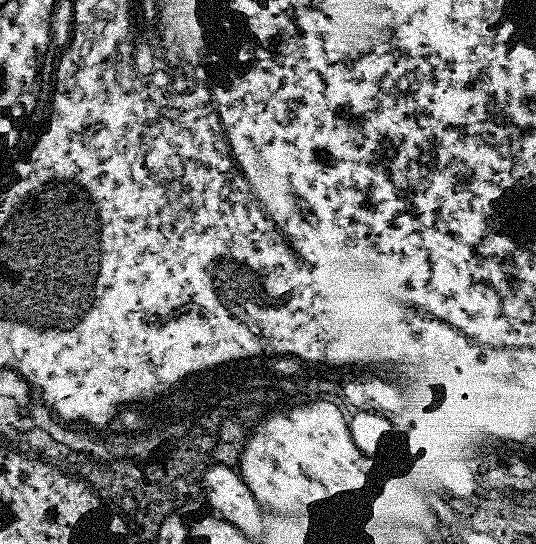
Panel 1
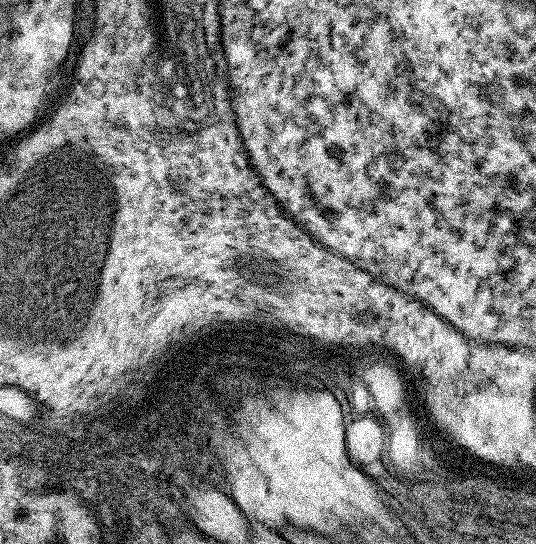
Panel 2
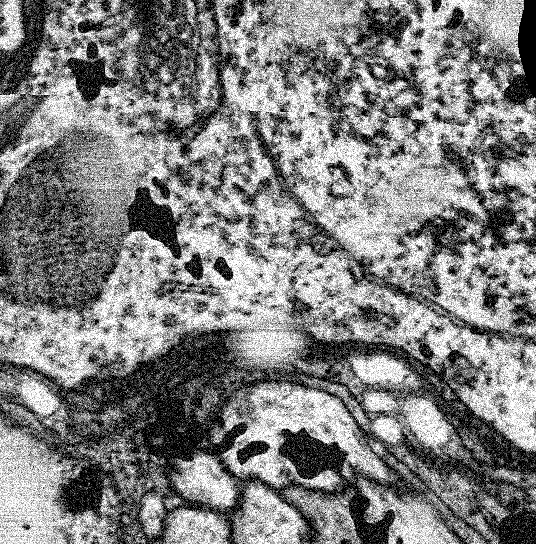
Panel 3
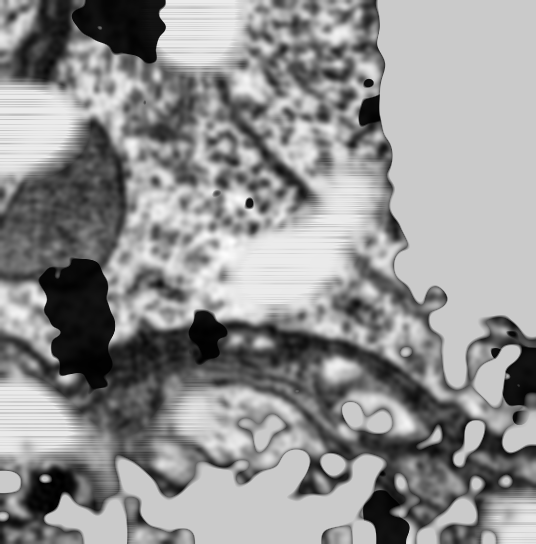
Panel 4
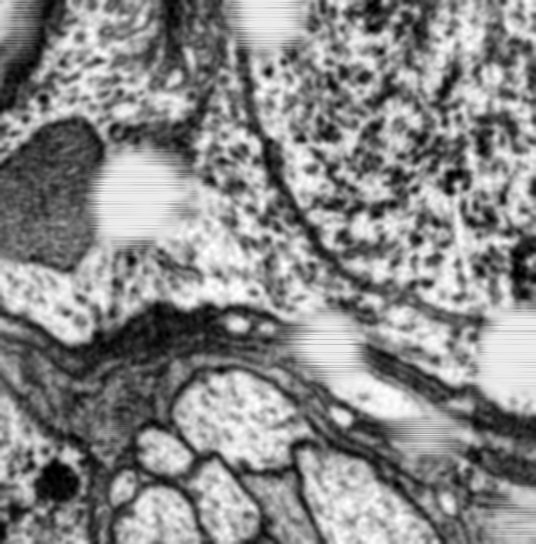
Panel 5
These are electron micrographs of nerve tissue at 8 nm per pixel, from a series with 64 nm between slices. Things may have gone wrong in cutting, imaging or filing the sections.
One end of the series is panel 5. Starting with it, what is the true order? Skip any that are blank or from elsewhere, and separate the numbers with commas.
5, 4, 3, 2, 1

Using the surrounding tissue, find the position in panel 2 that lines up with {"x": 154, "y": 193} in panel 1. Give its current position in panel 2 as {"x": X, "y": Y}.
{"x": 170, "y": 195}

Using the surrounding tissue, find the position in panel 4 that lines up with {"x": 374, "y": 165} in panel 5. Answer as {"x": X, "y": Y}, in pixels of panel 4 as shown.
{"x": 370, "y": 139}

